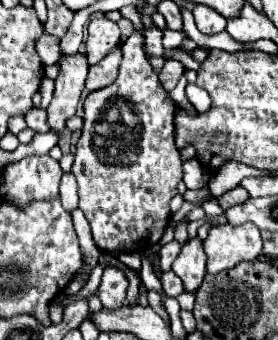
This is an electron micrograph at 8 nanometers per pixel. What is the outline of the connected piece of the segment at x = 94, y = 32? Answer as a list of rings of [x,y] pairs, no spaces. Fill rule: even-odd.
[[[94,18],[88,24],[88,40],[86,40],[86,56],[90,64],[98,64],[114,46],[120,42],[120,30],[116,22],[108,18]]]

